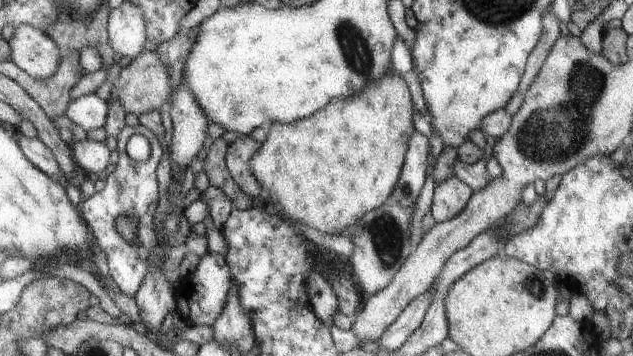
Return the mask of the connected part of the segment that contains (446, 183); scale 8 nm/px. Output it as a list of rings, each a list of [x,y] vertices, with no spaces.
[[[449,176],[443,182],[436,182],[430,211],[435,223],[450,220],[462,213],[467,202],[474,197],[474,192],[471,186],[455,176]]]

